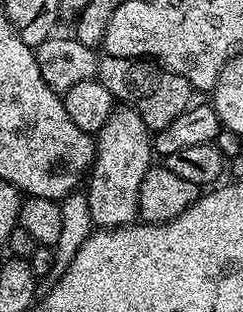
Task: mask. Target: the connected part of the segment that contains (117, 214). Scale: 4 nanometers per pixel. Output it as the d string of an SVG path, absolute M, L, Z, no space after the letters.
M129 106L115 107L114 113L96 134L94 162L84 184L84 195L88 198L88 210L92 210L92 218L98 228L122 228L139 219L140 182L144 182L144 174L148 174L148 170L152 167L150 156L152 157L152 133L144 126L144 118L140 118L137 110Z

